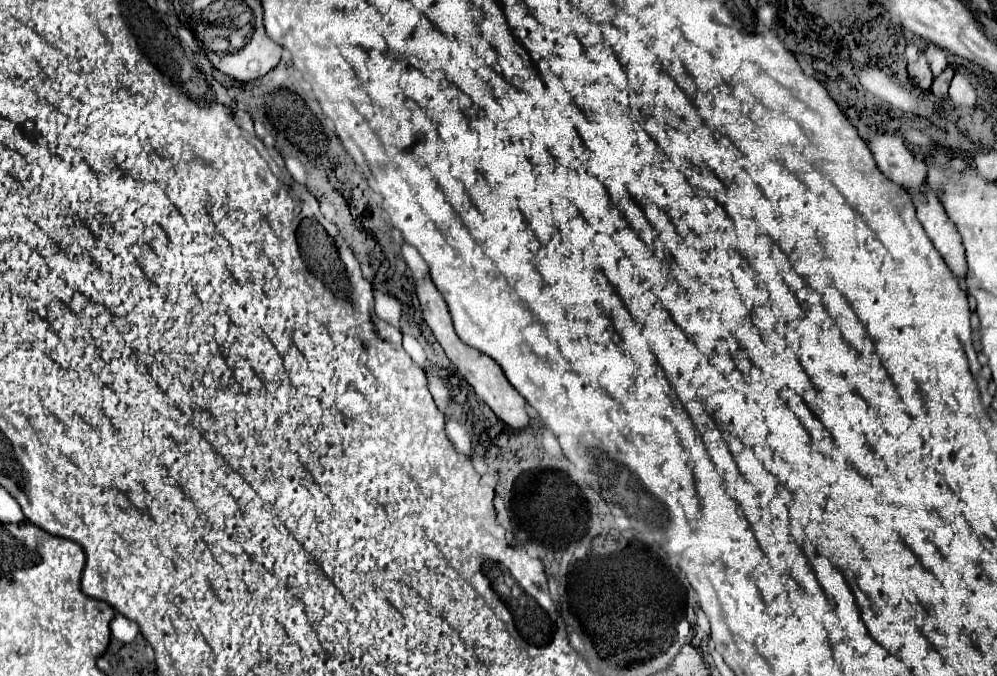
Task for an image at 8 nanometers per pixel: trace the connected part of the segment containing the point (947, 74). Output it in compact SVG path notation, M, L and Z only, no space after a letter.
M948 67L946 71L942 71L942 73L934 79L934 83L932 83L932 89L930 89L930 91L932 91L936 97L940 97L940 99L948 97L948 85L950 85L952 77L954 77L954 69L952 69L952 67Z

